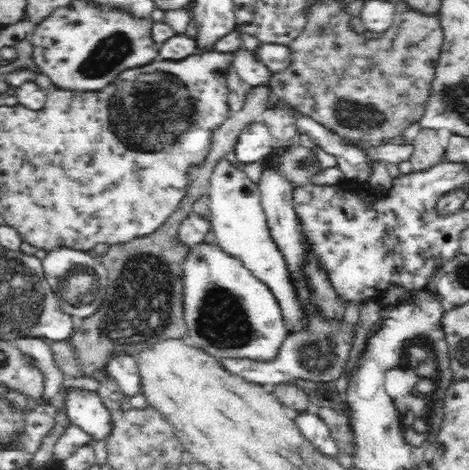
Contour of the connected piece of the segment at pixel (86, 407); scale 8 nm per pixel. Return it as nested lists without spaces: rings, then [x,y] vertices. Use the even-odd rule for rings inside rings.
[[[71,387],[63,393],[63,409],[71,424],[81,427],[94,440],[105,440],[111,431],[110,410],[95,391]]]

